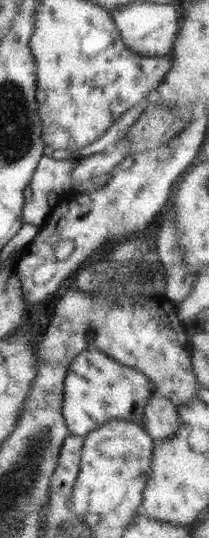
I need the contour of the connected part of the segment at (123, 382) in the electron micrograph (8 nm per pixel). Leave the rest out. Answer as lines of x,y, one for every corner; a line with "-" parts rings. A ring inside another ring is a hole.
86,349
70,363
63,386
62,414
68,434
84,436
110,419
126,419
143,424
143,414
155,384
139,370
116,362
98,349

